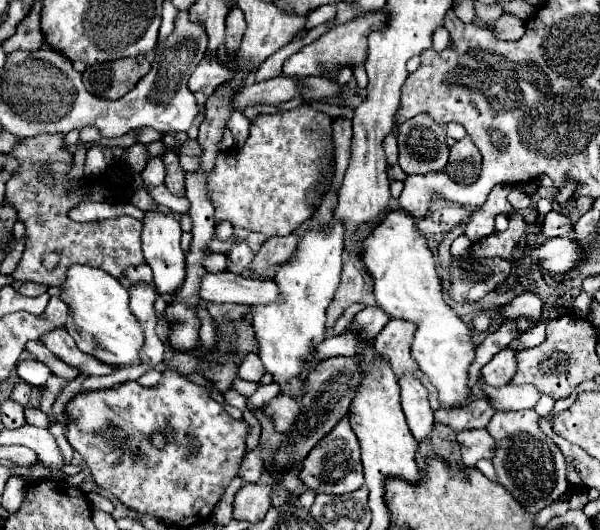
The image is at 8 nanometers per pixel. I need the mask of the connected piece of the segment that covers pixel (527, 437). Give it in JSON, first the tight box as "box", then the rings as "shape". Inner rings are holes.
{"box":[487,412,567,514],"shape":[[[497,412],[487,424],[487,432],[495,438],[493,466],[497,472],[497,482],[531,514],[537,514],[567,490],[565,458],[551,438],[539,430],[537,420],[539,414]]]}

